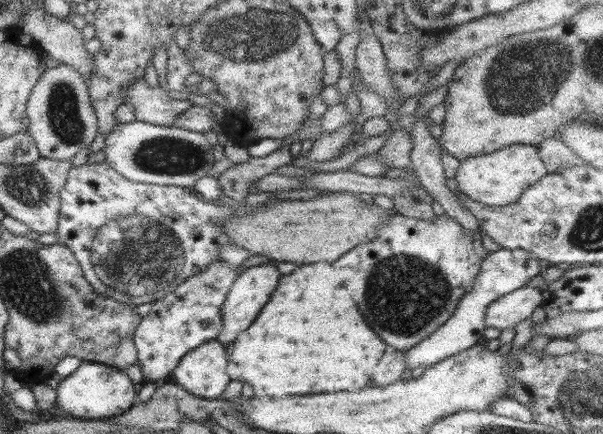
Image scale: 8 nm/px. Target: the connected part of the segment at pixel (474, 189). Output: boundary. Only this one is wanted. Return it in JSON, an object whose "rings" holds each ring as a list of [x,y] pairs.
{"rings":[[[512,144],[501,147],[494,153],[461,160],[457,176],[454,178],[458,181],[462,193],[470,199],[490,207],[504,207],[517,202],[526,188],[540,181],[547,173],[537,146]]]}

